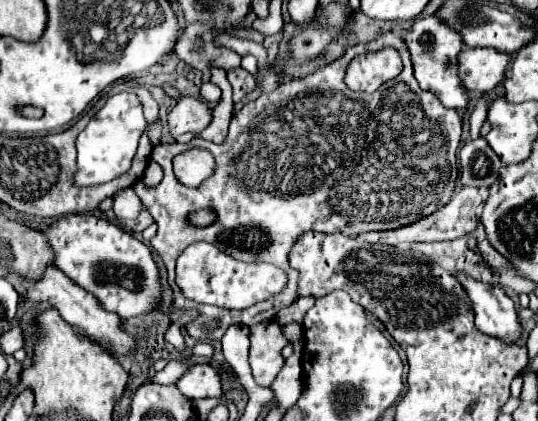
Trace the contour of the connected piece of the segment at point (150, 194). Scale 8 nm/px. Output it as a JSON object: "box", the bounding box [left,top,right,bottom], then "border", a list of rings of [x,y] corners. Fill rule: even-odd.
{"box":[133,33,463,341],"border":[[[385,33],[375,41],[347,47],[343,57],[339,57],[329,65],[323,65],[317,73],[297,81],[283,83],[279,85],[279,89],[265,93],[255,101],[245,103],[239,111],[233,113],[233,119],[229,123],[229,135],[221,145],[209,143],[201,137],[191,139],[187,145],[179,145],[179,143],[157,145],[153,149],[151,159],[163,167],[161,183],[155,187],[147,187],[143,181],[139,181],[133,185],[133,191],[141,199],[143,207],[153,215],[159,227],[155,237],[151,239],[151,247],[161,255],[169,273],[169,287],[173,291],[171,313],[185,313],[193,309],[199,311],[199,317],[185,325],[187,333],[197,341],[217,341],[223,337],[227,327],[235,323],[251,327],[259,321],[275,319],[279,309],[291,305],[297,299],[295,297],[297,273],[287,265],[287,253],[291,251],[291,245],[295,243],[295,237],[299,237],[299,233],[323,231],[323,233],[343,233],[343,235],[357,237],[359,233],[369,233],[369,231],[399,229],[435,213],[441,205],[447,205],[451,201],[459,179],[455,151],[461,139],[461,125],[463,125],[463,117],[459,109],[443,107],[439,97],[419,87],[419,83],[413,77],[411,59],[407,47],[403,45],[403,39],[395,33]],[[383,47],[391,47],[399,51],[399,57],[403,61],[403,71],[391,81],[383,83],[375,93],[351,91],[343,81],[351,59],[357,53],[379,51]],[[191,147],[207,149],[215,157],[213,175],[193,189],[181,185],[175,179],[171,169],[171,159]],[[205,207],[215,209],[217,221],[203,229],[191,227],[187,223],[187,215],[191,211],[205,209]],[[195,241],[213,243],[235,259],[247,259],[247,261],[261,259],[265,263],[273,263],[281,267],[287,273],[285,289],[275,297],[269,297],[267,301],[255,303],[253,307],[241,311],[231,311],[231,309],[211,307],[211,305],[191,305],[177,291],[179,287],[175,285],[175,259],[183,253],[185,247],[189,247]],[[211,319],[219,319],[221,327],[213,333],[207,333],[203,331],[203,323]]]}

